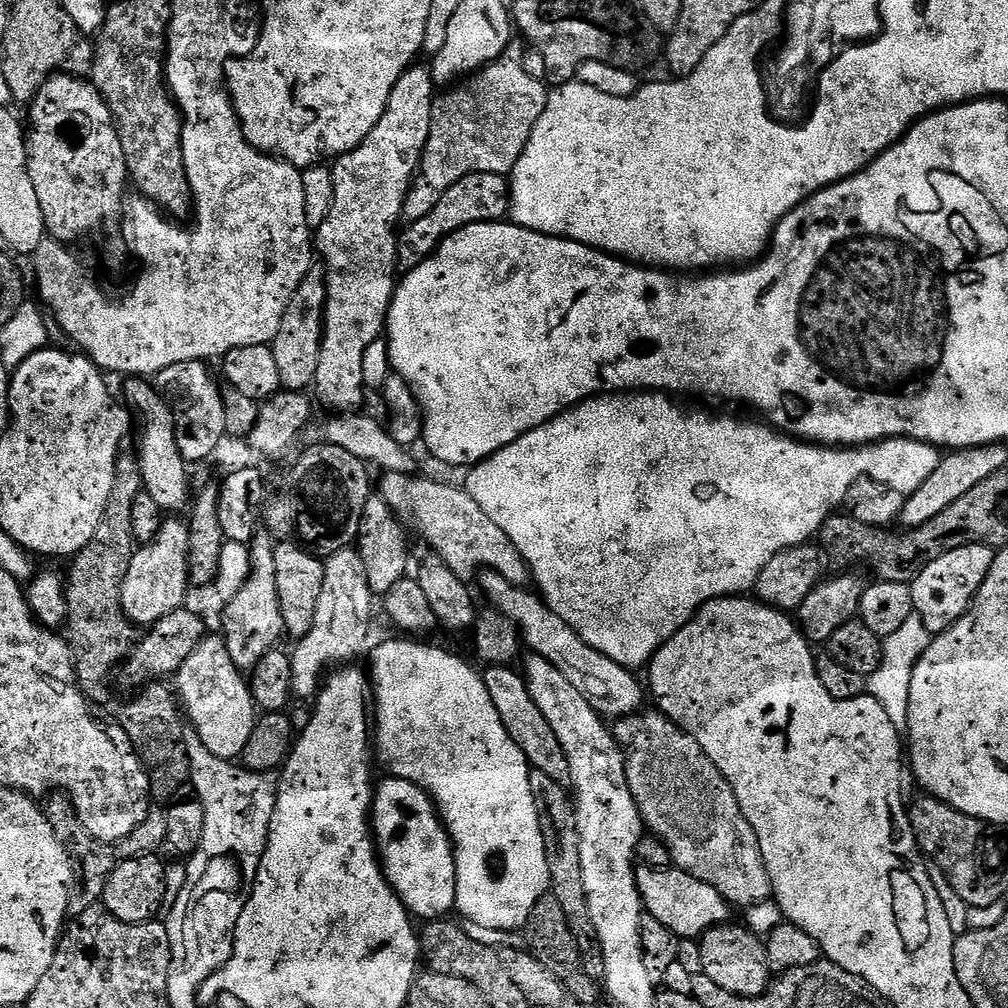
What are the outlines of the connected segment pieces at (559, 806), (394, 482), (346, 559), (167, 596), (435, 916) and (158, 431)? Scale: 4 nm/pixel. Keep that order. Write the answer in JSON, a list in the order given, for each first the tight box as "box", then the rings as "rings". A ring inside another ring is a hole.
[{"box":[530,771,606,986],"rings":[[[530,771],[530,786],[534,794],[534,802],[540,819],[540,829],[546,842],[546,858],[550,866],[550,895],[562,906],[566,913],[566,922],[570,926],[570,934],[574,934],[574,942],[578,942],[578,954],[582,957],[582,970],[590,978],[590,982],[603,986],[606,982],[606,954],[602,954],[602,941],[598,938],[598,930],[594,930],[594,918],[590,918],[590,906],[586,902],[586,886],[582,880],[582,854],[580,853],[580,835],[576,825],[576,805],[569,789],[565,785],[554,782],[550,774]]]},{"box":[378,471,529,586],"rings":[[[385,471],[383,475],[384,477],[378,480],[378,495],[393,508],[399,517],[416,523],[417,530],[424,535],[421,536],[423,543],[429,544],[444,559],[446,566],[454,570],[458,578],[468,582],[471,581],[472,575],[473,579],[481,570],[488,569],[496,571],[512,584],[524,586],[529,583],[528,564],[514,546],[514,542],[506,538],[504,531],[482,511],[482,506],[478,506],[478,502],[474,502],[474,498],[470,498],[470,494],[463,487],[455,488],[452,484],[439,484],[436,480],[412,480],[416,478],[407,472]]]},{"box":[291,547,374,697],"rings":[[[355,547],[344,548],[324,560],[322,598],[318,598],[318,614],[314,616],[314,626],[310,634],[297,643],[300,645],[296,652],[291,653],[293,697],[315,697],[329,670],[351,665],[364,651],[364,655],[369,651],[372,601],[374,595],[368,581],[367,566]]]},{"box":[120,518,190,626],"rings":[[[180,518],[165,519],[162,530],[148,544],[137,547],[130,562],[130,570],[120,587],[120,601],[133,625],[151,626],[168,614],[185,607],[190,593],[188,555],[190,554],[189,525]]]},{"box":[370,779,456,921],"rings":[[[387,779],[375,785],[370,813],[370,831],[384,877],[417,921],[445,919],[456,906],[456,853],[452,838],[432,797],[423,788],[409,780]]]},{"box":[123,378,190,514],"rings":[[[128,378],[123,381],[123,384],[123,403],[134,413],[138,421],[138,428],[140,424],[138,459],[140,473],[144,479],[144,491],[154,498],[154,502],[158,502],[158,506],[164,513],[180,514],[180,511],[187,504],[189,507],[190,504],[190,498],[188,502],[188,471],[190,468],[178,450],[178,434],[172,408],[147,379]]]}]

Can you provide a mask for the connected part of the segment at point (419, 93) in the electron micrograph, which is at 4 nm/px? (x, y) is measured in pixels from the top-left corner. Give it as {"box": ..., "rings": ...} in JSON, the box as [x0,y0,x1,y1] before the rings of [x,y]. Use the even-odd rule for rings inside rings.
{"box":[314,67,438,414],"rings":[[[431,67],[405,70],[394,86],[378,126],[352,152],[331,165],[335,200],[329,216],[314,232],[314,248],[324,261],[328,297],[324,341],[314,392],[336,414],[352,414],[364,400],[363,366],[376,339],[383,337],[398,283],[398,229],[408,190],[430,138],[432,103],[438,85]]]}

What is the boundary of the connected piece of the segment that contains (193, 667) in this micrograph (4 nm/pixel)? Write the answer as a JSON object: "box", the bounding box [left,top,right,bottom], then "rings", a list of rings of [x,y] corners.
{"box":[174,635,258,761],"rings":[[[209,635],[197,649],[194,650],[185,664],[174,676],[175,691],[178,693],[179,703],[186,713],[187,719],[196,727],[199,743],[204,744],[208,750],[218,758],[235,761],[243,757],[246,744],[250,742],[250,736],[254,734],[258,723],[258,709],[256,701],[252,699],[252,690],[245,673],[238,666],[234,666],[234,658],[230,658],[230,650],[224,644],[219,635]]]}

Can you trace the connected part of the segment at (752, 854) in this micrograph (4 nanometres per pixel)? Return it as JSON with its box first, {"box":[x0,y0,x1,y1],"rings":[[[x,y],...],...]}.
{"box":[611,710,773,910],"rings":[[[659,710],[641,711],[633,716],[624,716],[617,719],[611,725],[612,734],[616,737],[620,748],[624,752],[624,765],[626,766],[626,778],[630,786],[630,794],[634,794],[634,802],[640,811],[640,817],[644,819],[644,827],[651,835],[660,840],[672,855],[672,863],[675,867],[680,868],[686,874],[690,874],[694,878],[698,878],[702,882],[706,882],[710,886],[714,886],[714,890],[718,890],[718,894],[722,894],[729,905],[740,907],[740,910],[753,907],[758,903],[766,903],[773,899],[772,883],[770,882],[770,874],[766,870],[766,862],[762,858],[762,850],[758,838],[754,834],[754,830],[750,826],[750,822],[742,814],[742,810],[738,806],[738,798],[734,794],[734,790],[730,786],[730,782],[726,782],[726,778],[718,770],[718,766],[714,766],[714,762],[704,751],[698,746],[698,742],[694,742],[694,738],[690,734],[686,734],[680,729],[670,717],[665,716]]]}

